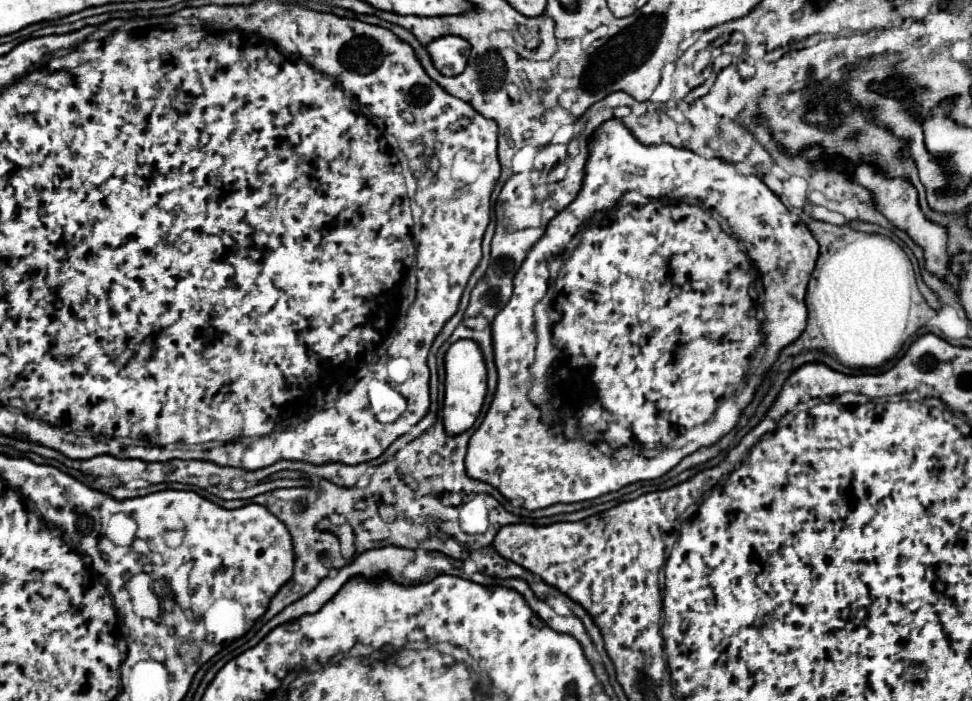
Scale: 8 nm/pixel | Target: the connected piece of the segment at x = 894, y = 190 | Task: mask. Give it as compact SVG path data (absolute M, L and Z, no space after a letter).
M864 163L856 167L854 179L858 179L858 183L862 183L864 187L874 187L874 195L878 199L878 209L882 211L882 215L886 219L890 219L890 223L894 223L898 229L906 231L914 239L914 243L918 243L924 249L926 269L928 271L942 271L942 265L948 263L948 255L946 255L948 233L946 233L946 229L942 225L934 225L924 217L924 213L918 207L914 187L904 179L886 179L882 175L878 175L876 167L864 165Z

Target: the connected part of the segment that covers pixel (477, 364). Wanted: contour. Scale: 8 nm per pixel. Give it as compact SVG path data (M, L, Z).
M460 339L454 345L450 345L444 361L446 361L446 381L444 381L446 395L444 395L444 407L442 407L444 429L448 435L460 435L474 425L482 409L482 401L486 395L486 365L484 365L478 343L470 339Z

